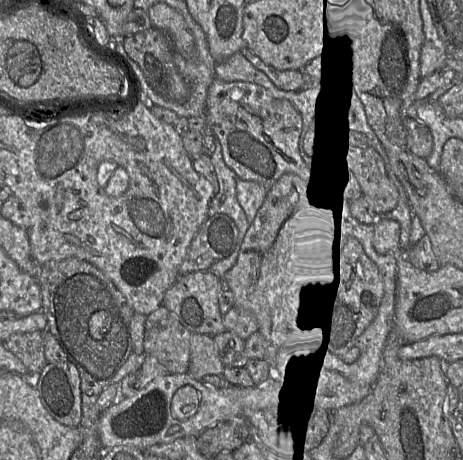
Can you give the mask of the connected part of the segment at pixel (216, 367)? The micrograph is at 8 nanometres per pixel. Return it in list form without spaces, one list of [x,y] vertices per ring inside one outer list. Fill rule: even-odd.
[[[192,333],[187,373],[195,380],[201,381],[206,375],[222,375],[224,368],[213,336]]]

